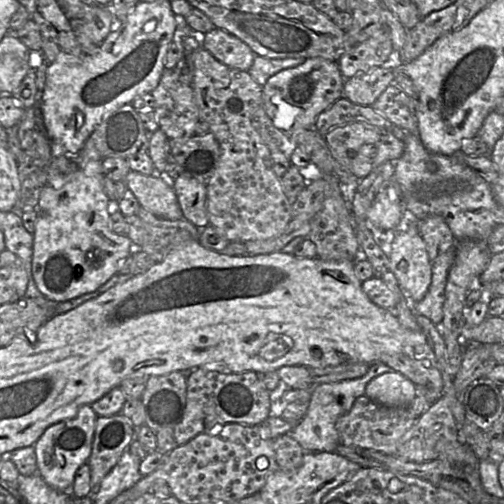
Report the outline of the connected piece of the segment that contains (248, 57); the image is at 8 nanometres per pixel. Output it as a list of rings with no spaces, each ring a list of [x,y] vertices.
[[[216,27],[199,36],[202,47],[221,63],[242,71],[251,67],[255,54],[236,36]]]

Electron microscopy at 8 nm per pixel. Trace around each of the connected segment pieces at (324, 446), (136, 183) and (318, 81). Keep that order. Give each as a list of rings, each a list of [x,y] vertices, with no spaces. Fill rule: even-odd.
[[[376,362],[369,365],[367,372],[362,377],[315,384],[310,390],[310,398],[304,417],[286,434],[300,444],[303,448],[303,455],[307,452],[335,452],[340,444],[339,433],[336,429],[339,417],[351,409],[358,397],[364,395],[365,387],[372,378],[390,371],[392,369],[389,366]]]
[[[130,170],[124,183],[140,206],[157,217],[169,220],[184,218],[172,181],[164,175],[144,175]]]
[[[307,58],[300,65],[272,75],[262,86],[263,107],[273,125],[284,135],[312,128],[316,117],[343,95],[344,77],[336,61]]]

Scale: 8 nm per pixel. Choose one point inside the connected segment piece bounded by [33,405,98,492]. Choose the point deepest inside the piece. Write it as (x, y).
(63, 447)

